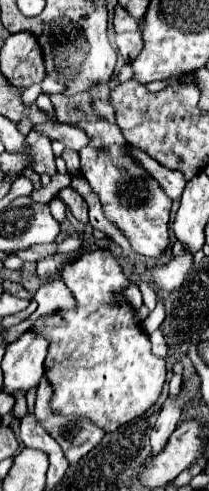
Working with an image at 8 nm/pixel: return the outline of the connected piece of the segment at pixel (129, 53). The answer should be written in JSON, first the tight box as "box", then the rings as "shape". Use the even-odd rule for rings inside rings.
{"box":[115,32,143,62],"shape":[[[125,32],[125,34],[117,34],[115,38],[119,54],[123,56],[125,62],[133,62],[139,52],[143,50],[143,36],[139,32]]]}

